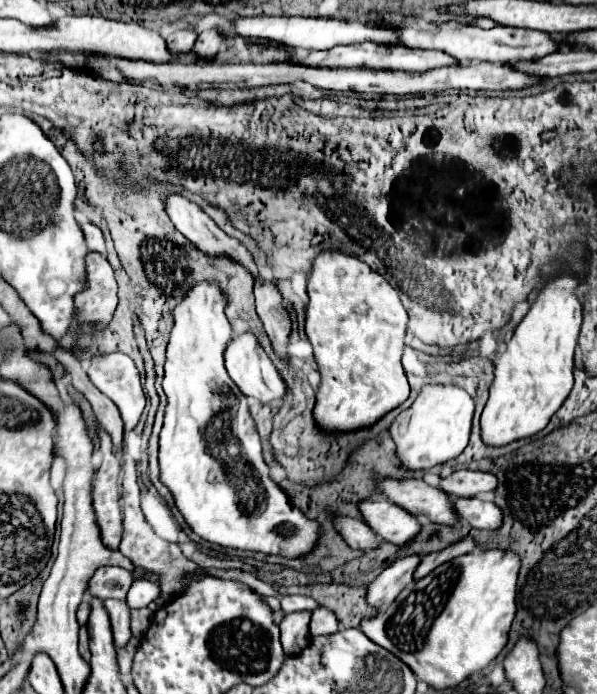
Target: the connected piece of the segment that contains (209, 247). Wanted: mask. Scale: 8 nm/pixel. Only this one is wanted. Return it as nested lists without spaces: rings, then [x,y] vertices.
[[[168,194],[168,196],[164,198],[164,208],[166,208],[166,214],[170,216],[172,224],[174,224],[192,244],[196,244],[200,250],[204,250],[206,254],[216,254],[216,256],[228,254],[230,258],[234,258],[234,260],[238,260],[240,264],[244,264],[244,266],[252,272],[252,276],[258,274],[258,268],[256,268],[256,264],[254,264],[250,252],[248,252],[236,238],[230,238],[226,232],[222,232],[222,230],[214,224],[214,220],[212,220],[198,204],[194,204],[192,200],[184,198],[182,194]]]

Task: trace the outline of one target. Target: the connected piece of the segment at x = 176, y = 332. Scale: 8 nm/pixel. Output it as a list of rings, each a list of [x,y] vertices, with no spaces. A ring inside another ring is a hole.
[[[204,280],[194,284],[180,300],[180,304],[174,308],[174,326],[166,348],[162,380],[168,404],[164,412],[164,426],[160,432],[160,482],[170,490],[174,504],[178,512],[184,516],[186,524],[202,540],[218,544],[222,548],[262,552],[270,556],[282,556],[288,560],[302,558],[314,550],[314,544],[318,544],[320,524],[318,520],[306,518],[300,508],[288,504],[288,496],[284,494],[284,490],[270,480],[270,468],[264,462],[256,422],[250,416],[246,404],[246,396],[258,398],[260,402],[278,400],[284,396],[286,386],[252,332],[232,336],[230,340],[232,330],[226,318],[226,306],[228,302],[220,284],[214,280]]]

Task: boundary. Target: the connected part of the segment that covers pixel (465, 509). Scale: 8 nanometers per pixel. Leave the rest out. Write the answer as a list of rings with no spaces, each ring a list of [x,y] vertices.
[[[458,500],[456,502],[458,516],[460,520],[466,520],[470,526],[478,530],[500,530],[504,512],[500,506],[494,502],[484,502],[484,500]]]

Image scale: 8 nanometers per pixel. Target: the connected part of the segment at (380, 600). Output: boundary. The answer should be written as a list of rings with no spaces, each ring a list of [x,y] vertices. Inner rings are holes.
[[[406,556],[396,560],[392,566],[388,566],[376,580],[374,584],[368,586],[366,602],[382,614],[392,600],[412,582],[412,572],[418,566],[418,556]]]

